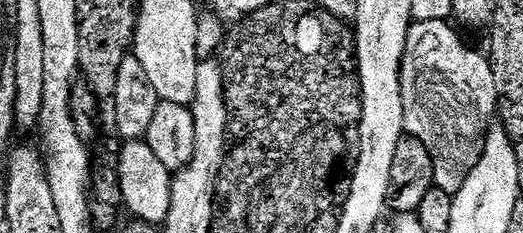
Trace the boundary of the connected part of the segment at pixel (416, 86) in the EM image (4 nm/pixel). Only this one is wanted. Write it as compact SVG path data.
M417 20L408 25L406 50L400 63L404 131L430 150L434 162L433 185L453 197L466 186L470 170L478 166L488 129L498 116L498 97L489 57L467 48L459 34L448 20Z

